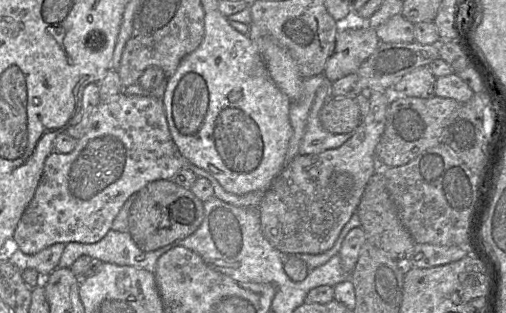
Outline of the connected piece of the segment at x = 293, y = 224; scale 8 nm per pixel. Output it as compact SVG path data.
M385 91L368 92L369 109L359 126L340 147L319 154L296 155L266 190L258 206L261 231L270 244L284 255L321 254L335 244L343 227L357 212L365 188L376 172L376 147L386 124L389 99Z

